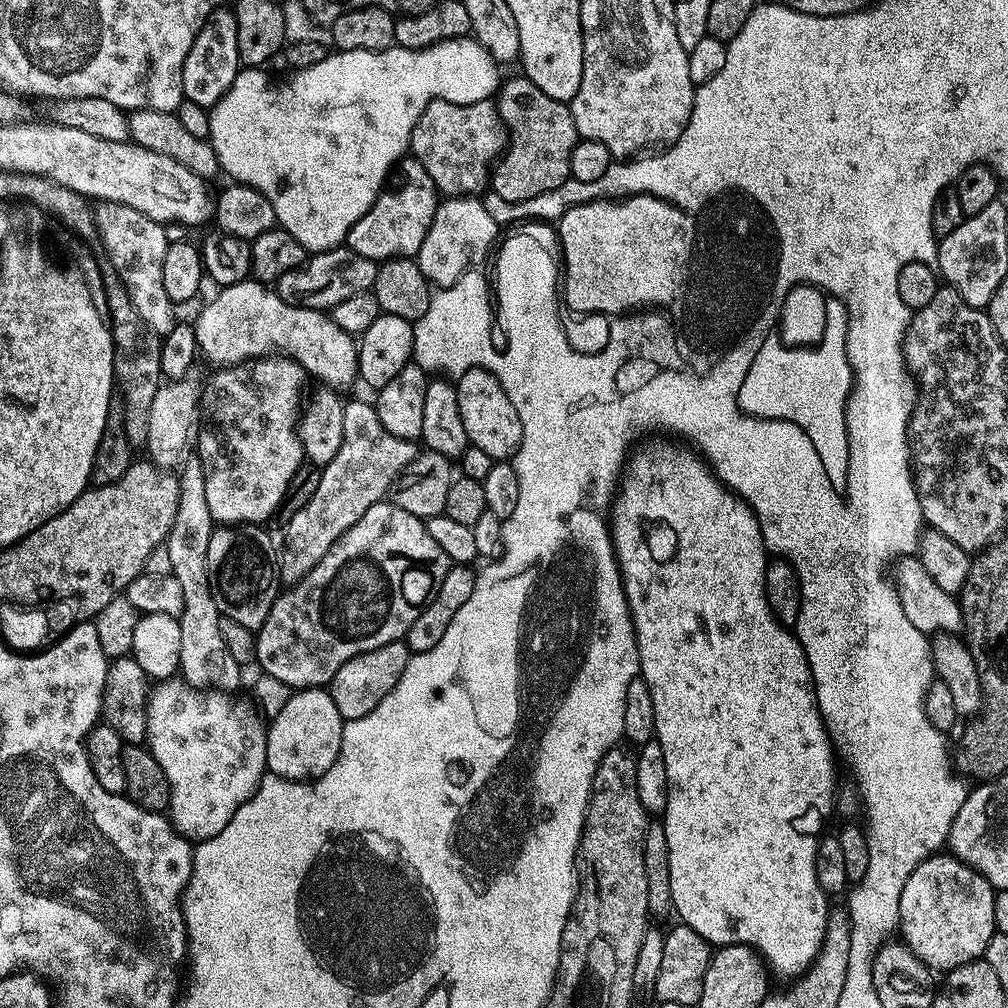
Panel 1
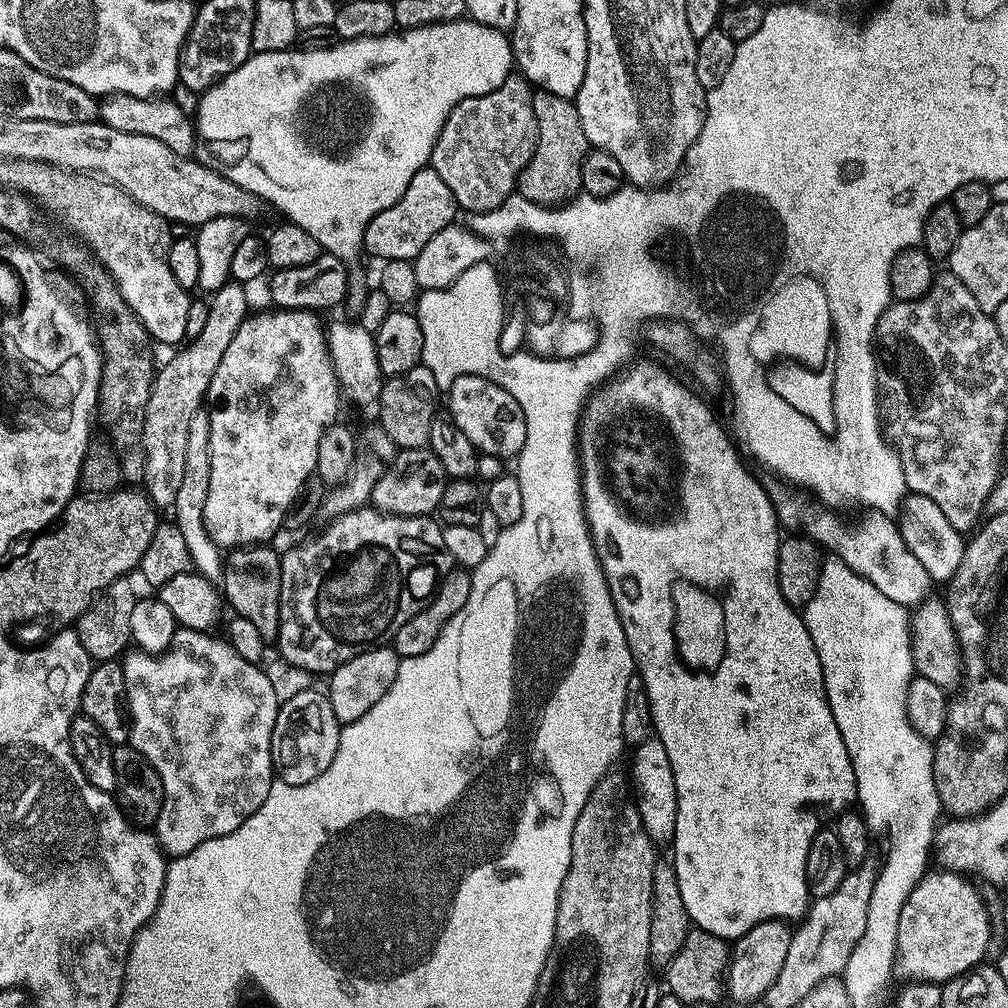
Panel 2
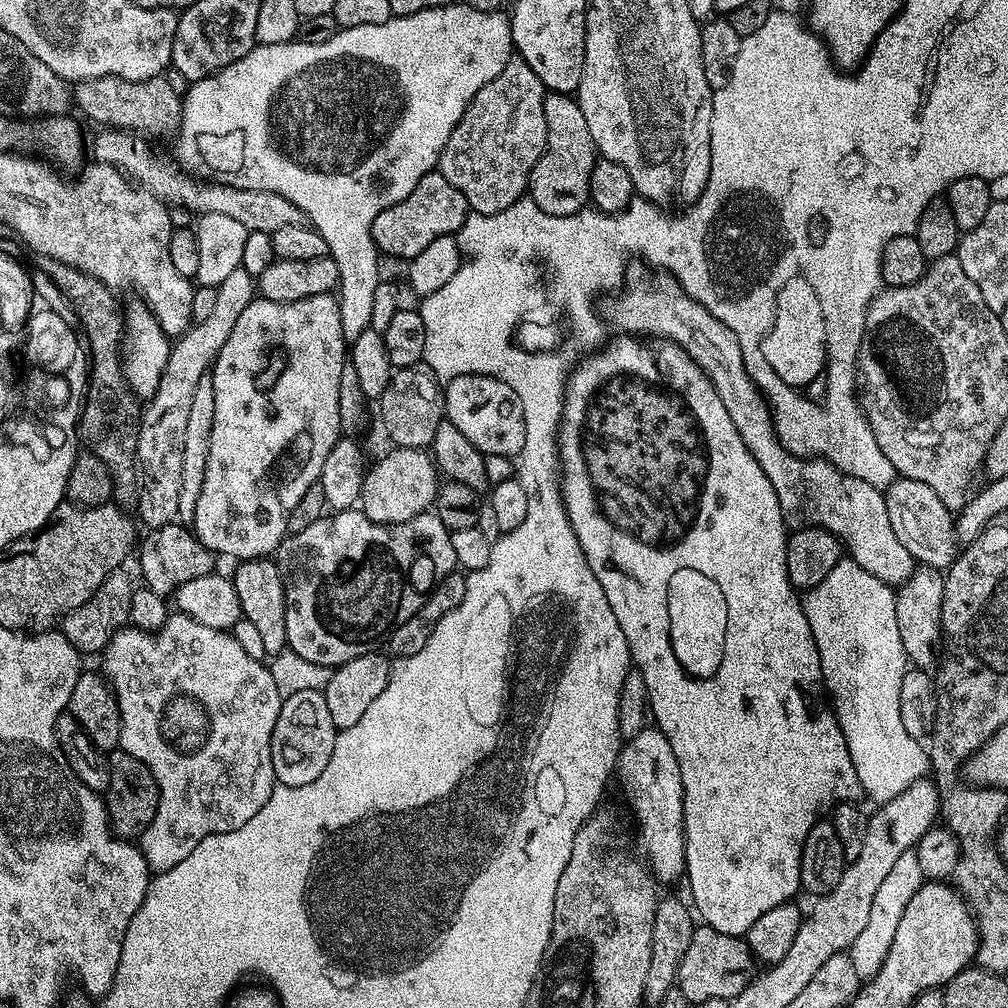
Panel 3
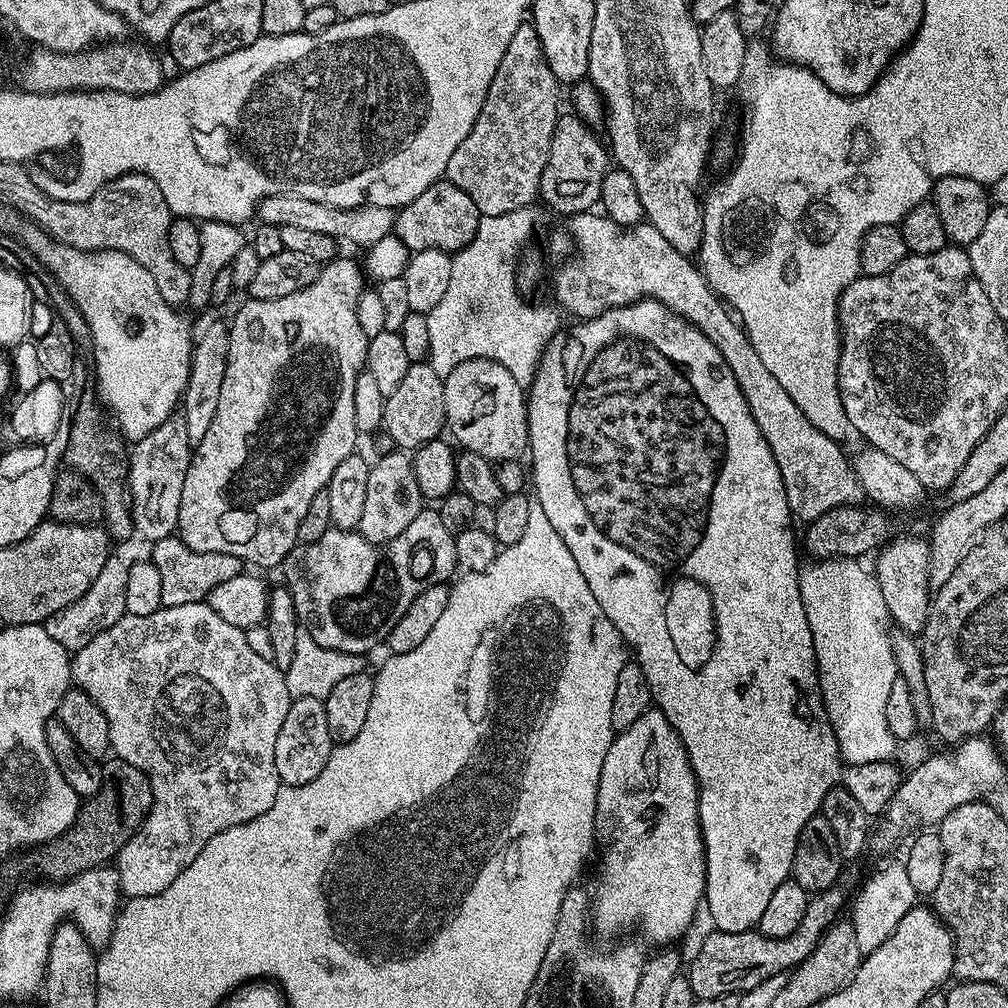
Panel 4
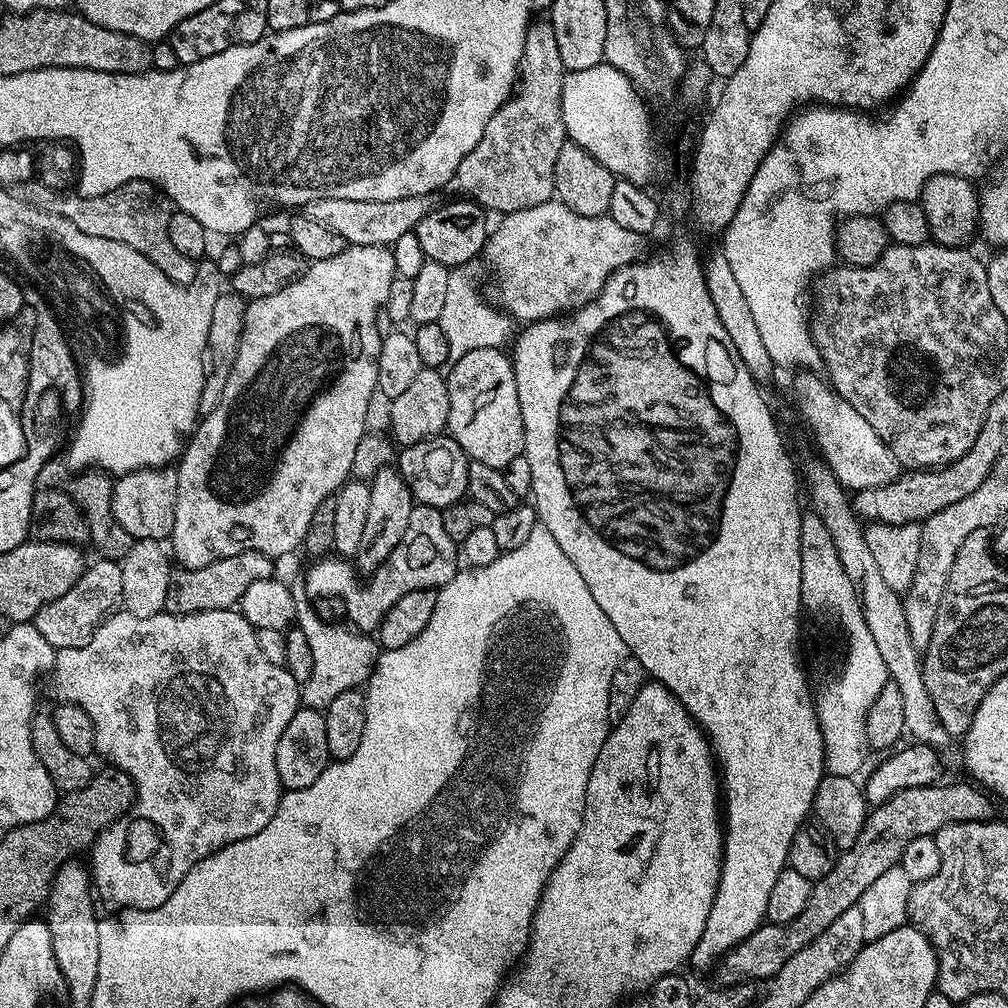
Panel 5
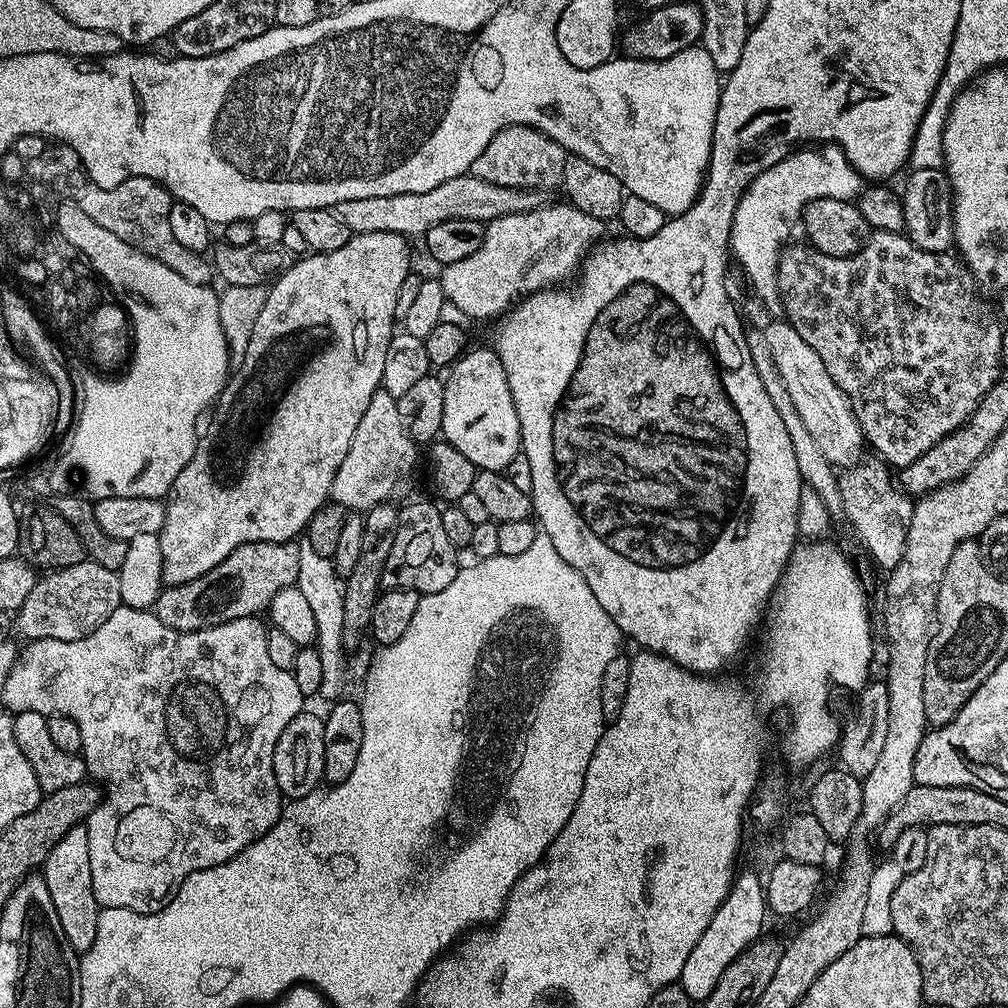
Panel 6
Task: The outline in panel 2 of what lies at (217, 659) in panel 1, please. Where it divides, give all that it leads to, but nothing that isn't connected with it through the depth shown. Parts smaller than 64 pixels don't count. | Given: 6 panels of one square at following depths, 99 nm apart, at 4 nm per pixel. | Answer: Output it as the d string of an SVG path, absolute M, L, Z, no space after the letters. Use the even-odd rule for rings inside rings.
M201 410L196 412L194 419L190 421L190 435L186 442L186 471L182 473L182 483L174 505L174 522L186 542L186 550L192 559L191 567L205 580L212 582L215 581L215 576L217 579L222 572L222 549L213 542L206 530L206 494L210 494L210 418L207 411Z

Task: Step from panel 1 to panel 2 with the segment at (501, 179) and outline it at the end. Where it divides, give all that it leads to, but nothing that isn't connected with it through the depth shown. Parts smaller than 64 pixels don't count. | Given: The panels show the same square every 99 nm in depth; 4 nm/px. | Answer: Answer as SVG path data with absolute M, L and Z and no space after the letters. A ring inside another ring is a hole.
M539 90L533 91L530 97L536 119L536 149L530 162L521 169L515 191L530 202L556 206L574 196L580 188L582 158L589 152L590 145L572 100Z

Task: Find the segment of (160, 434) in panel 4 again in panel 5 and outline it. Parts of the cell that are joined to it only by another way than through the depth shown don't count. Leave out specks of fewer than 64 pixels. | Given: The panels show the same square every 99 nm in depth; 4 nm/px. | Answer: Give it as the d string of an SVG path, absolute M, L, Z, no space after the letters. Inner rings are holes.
M165 466L159 470L143 468L137 472L125 472L112 485L112 509L114 518L118 518L118 526L132 536L133 541L152 539L164 542L174 530L174 506L178 478L176 469Z

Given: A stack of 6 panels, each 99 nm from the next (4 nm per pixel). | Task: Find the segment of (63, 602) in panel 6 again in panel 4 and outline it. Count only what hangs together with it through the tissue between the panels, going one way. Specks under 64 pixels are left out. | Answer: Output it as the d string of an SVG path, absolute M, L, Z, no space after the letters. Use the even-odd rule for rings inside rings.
M116 554L109 555L106 566L102 566L102 571L98 578L94 578L90 590L86 590L86 594L82 594L78 602L70 602L70 606L58 610L58 614L44 621L46 634L50 634L54 642L59 642L67 648L69 653L75 654L79 648L86 646L98 634L102 634L102 630L114 626L114 622L118 622L118 618L127 613L126 582L129 565L128 560L124 561Z

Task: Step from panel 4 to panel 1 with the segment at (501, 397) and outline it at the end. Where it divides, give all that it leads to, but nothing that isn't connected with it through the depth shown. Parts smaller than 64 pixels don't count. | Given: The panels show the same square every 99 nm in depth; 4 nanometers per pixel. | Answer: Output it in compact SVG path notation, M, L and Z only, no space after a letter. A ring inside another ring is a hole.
M471 368L455 377L454 387L469 445L490 454L494 462L511 461L522 442L522 422L518 418L518 410L514 410L514 402L510 402L506 390L502 390L496 375L485 368Z

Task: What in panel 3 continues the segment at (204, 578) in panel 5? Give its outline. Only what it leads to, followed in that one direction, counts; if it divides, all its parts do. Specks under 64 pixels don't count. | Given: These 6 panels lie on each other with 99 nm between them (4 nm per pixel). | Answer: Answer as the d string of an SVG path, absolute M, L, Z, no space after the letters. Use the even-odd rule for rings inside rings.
M173 522L161 528L153 528L147 535L138 544L140 576L145 580L143 583L146 588L158 597L171 597L176 588L190 582L190 578L213 575L215 568L212 567L218 563L217 557L201 540L196 539L191 527Z

